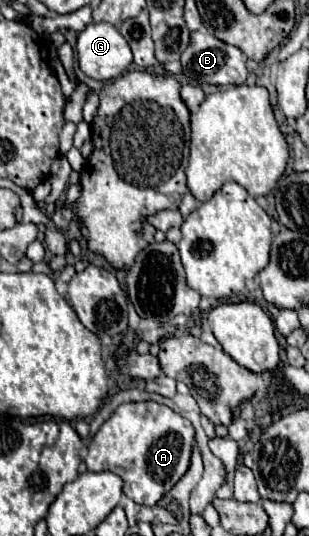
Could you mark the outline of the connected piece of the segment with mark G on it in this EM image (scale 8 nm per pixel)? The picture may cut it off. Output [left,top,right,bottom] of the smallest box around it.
[77,23,133,81]

